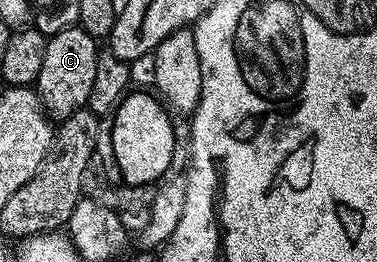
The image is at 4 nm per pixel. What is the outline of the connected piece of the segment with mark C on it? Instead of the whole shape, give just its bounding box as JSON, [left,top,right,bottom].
[35,25,99,117]

